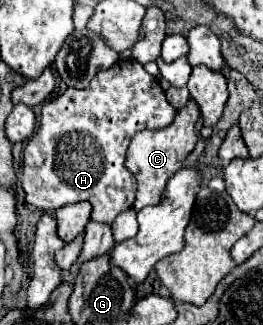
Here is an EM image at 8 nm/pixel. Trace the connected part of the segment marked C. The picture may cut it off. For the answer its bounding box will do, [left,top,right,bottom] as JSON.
[126,99,200,211]

